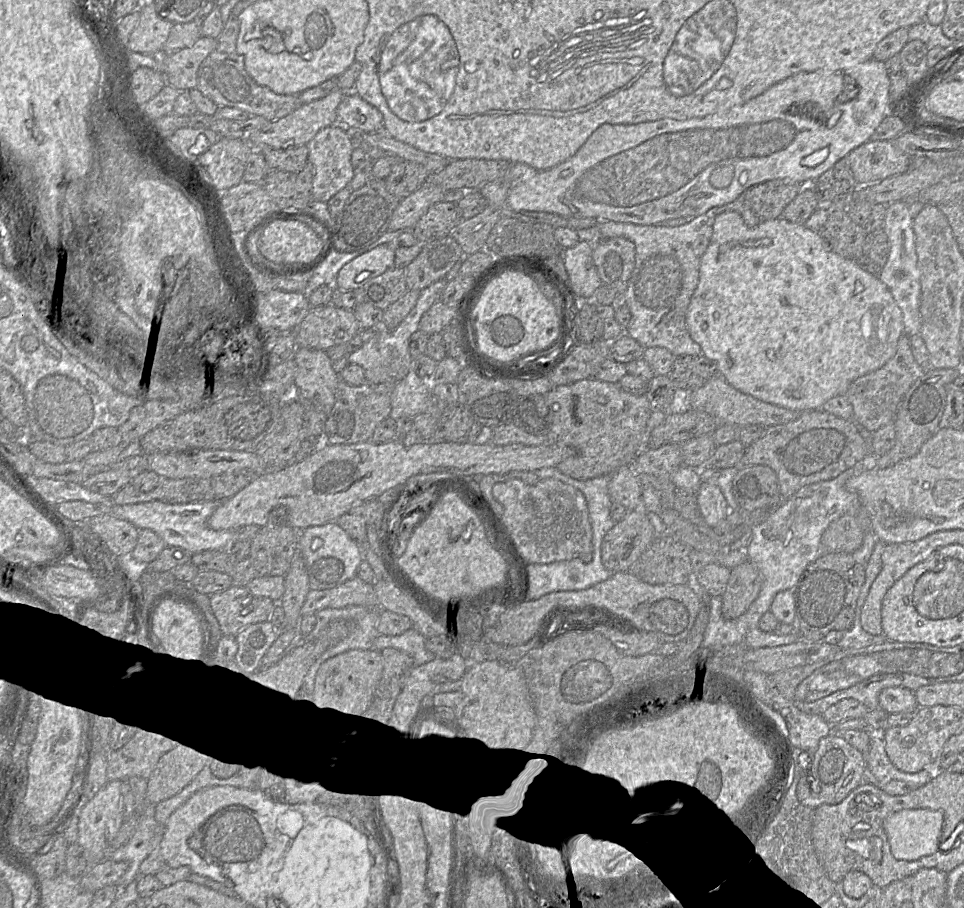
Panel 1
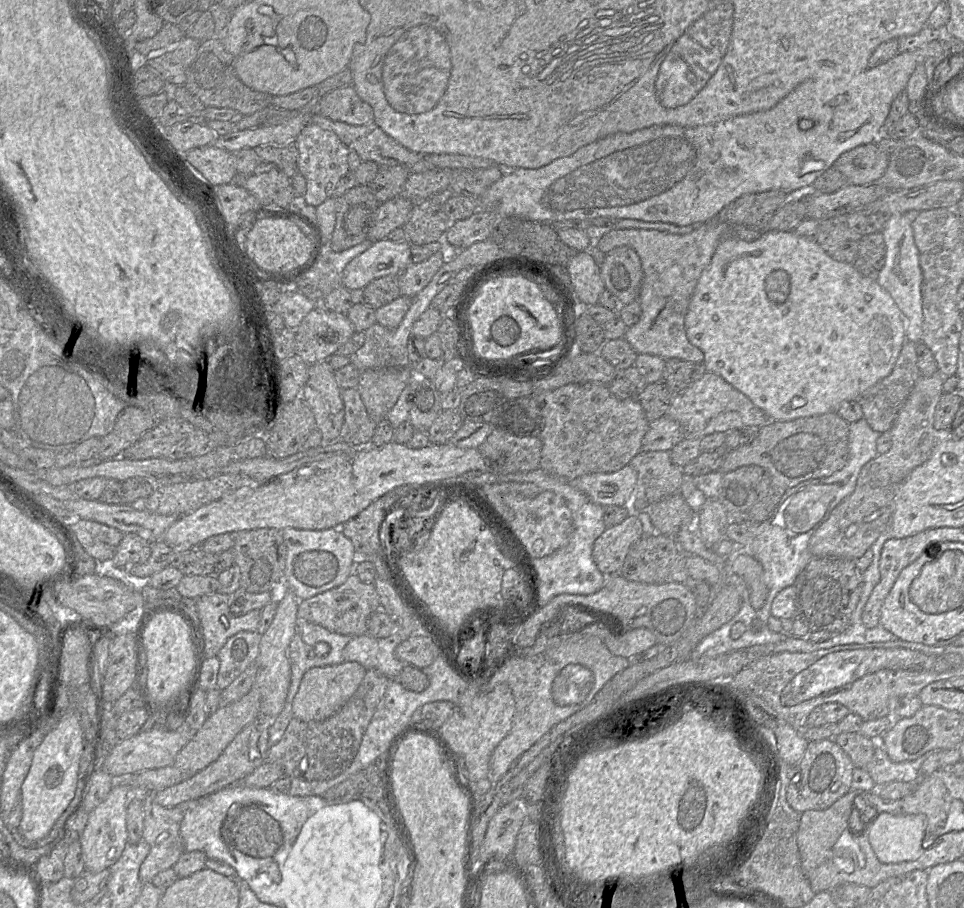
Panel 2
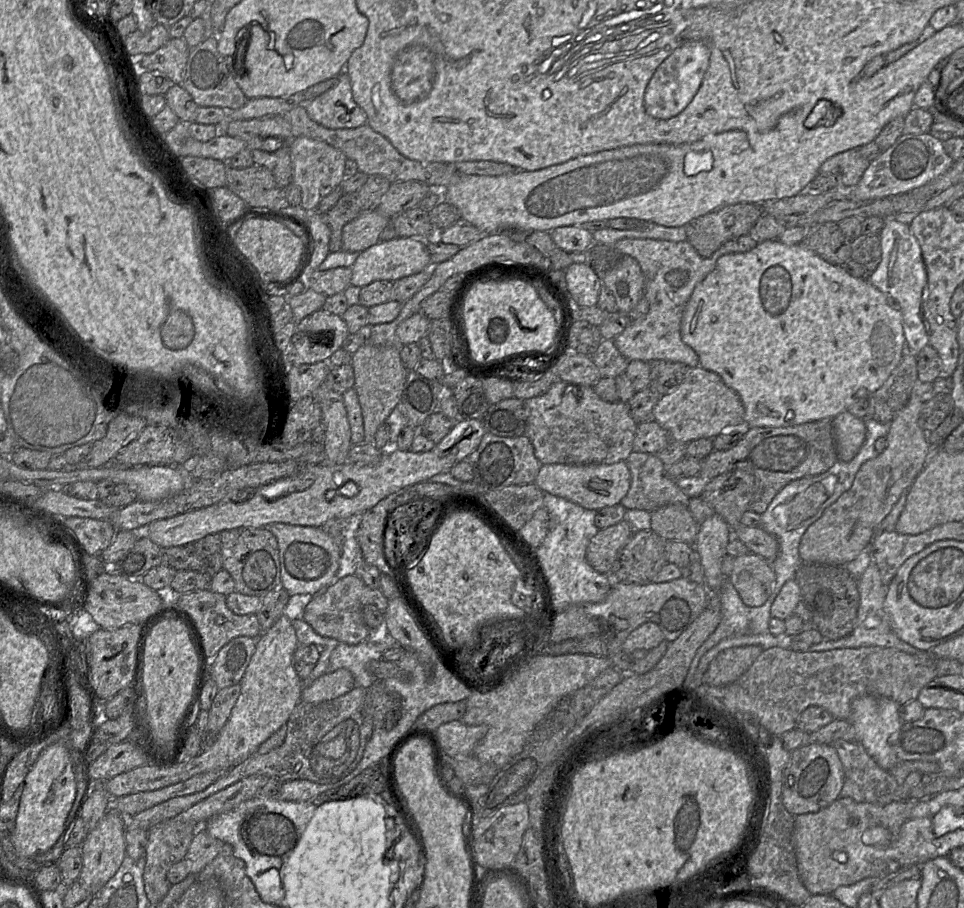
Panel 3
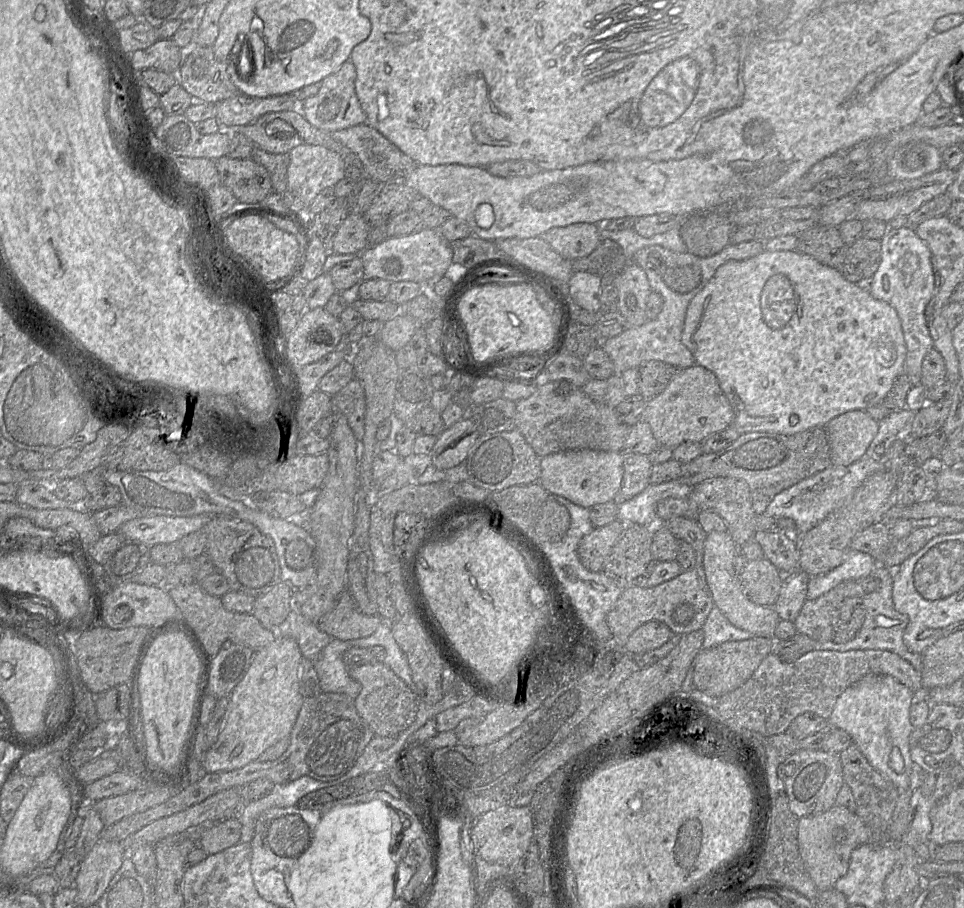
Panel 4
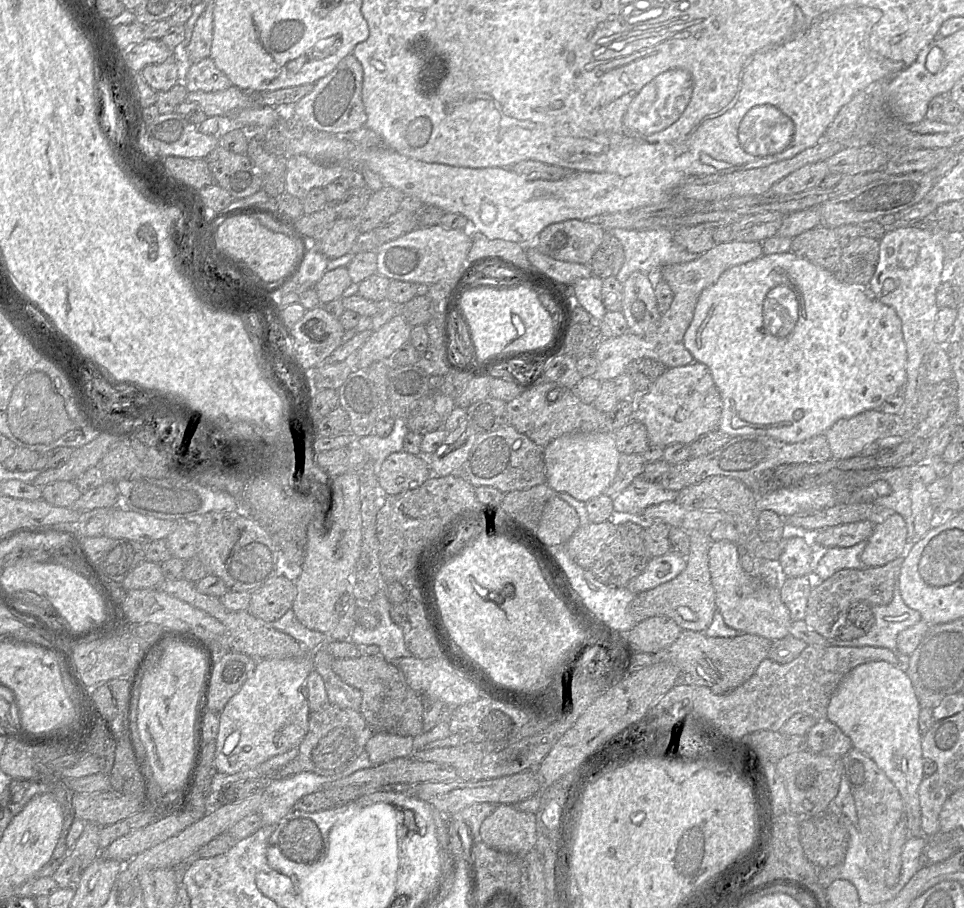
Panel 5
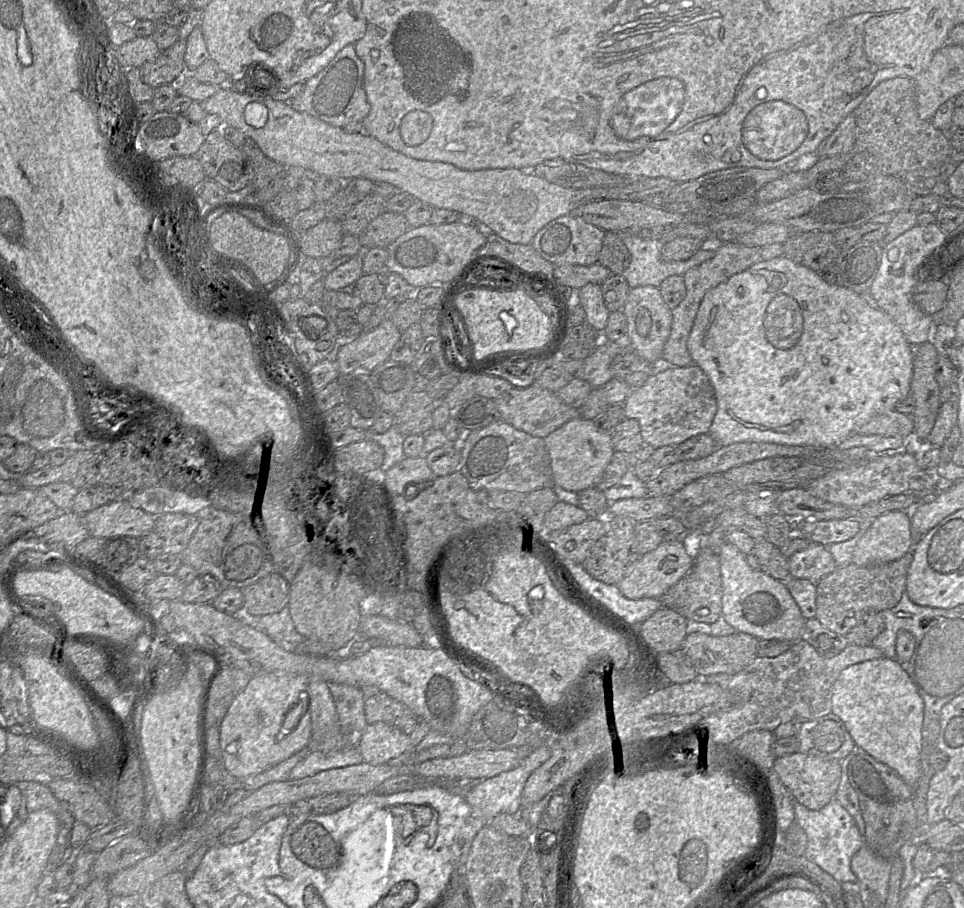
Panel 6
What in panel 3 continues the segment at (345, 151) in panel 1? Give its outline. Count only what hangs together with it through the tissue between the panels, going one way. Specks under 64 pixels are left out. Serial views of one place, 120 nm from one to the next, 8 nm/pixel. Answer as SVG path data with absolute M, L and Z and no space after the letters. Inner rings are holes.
M299 136L295 137L290 145L292 161L292 182L302 191L302 208L308 212L316 212L322 198L336 187L340 186L345 178L346 156L343 152L330 144L317 139Z

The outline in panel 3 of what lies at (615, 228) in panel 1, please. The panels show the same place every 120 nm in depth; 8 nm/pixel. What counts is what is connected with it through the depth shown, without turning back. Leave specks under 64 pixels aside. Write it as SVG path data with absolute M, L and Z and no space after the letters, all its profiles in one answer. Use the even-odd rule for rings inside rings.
M749 235L724 243L711 257L702 257L687 241L673 242L650 238L623 238L614 244L622 255L635 258L644 274L644 297L649 302L649 312L644 319L630 322L613 342L618 351L629 361L652 362L664 360L681 362L694 368L699 366L697 353L681 338L683 312L696 285L714 270L717 260L730 253L752 250L758 241Z

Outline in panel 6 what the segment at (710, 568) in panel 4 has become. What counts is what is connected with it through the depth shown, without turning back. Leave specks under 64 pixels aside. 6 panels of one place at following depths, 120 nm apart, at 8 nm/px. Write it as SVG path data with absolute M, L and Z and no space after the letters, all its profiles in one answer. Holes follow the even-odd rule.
M723 543L718 548L718 555L722 579L722 615L726 622L737 632L752 635L758 640L779 640L791 643L802 640L806 619L785 584L760 570L752 569L746 561L746 555L730 543Z

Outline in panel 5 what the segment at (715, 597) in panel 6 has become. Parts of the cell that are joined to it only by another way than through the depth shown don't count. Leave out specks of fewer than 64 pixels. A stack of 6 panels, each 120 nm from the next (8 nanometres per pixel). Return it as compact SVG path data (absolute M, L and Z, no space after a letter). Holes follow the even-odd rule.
M686 531L690 539L690 552L685 569L674 579L653 589L636 594L629 604L629 614L635 623L654 617L666 616L674 620L682 630L705 632L716 611L715 592L709 571L709 548L711 540L706 533Z

